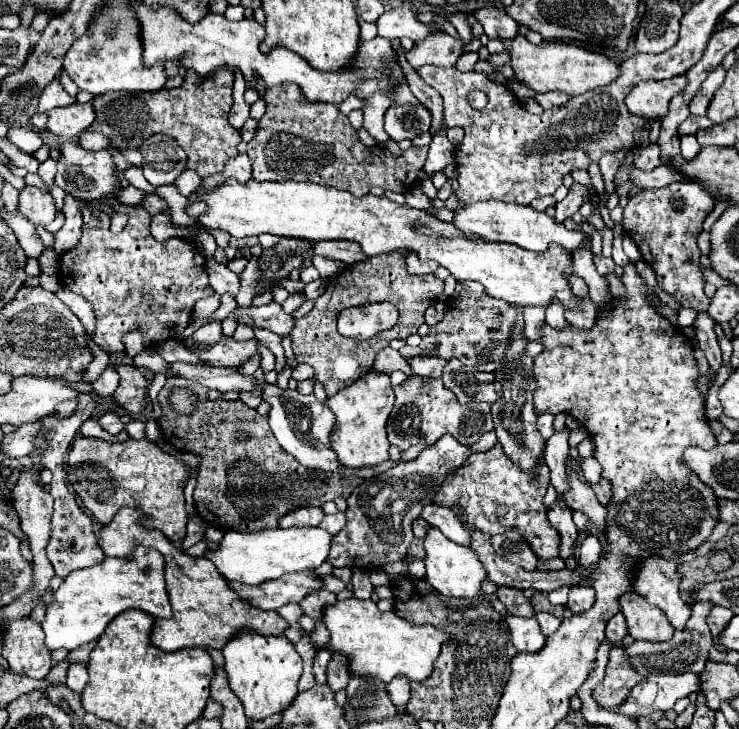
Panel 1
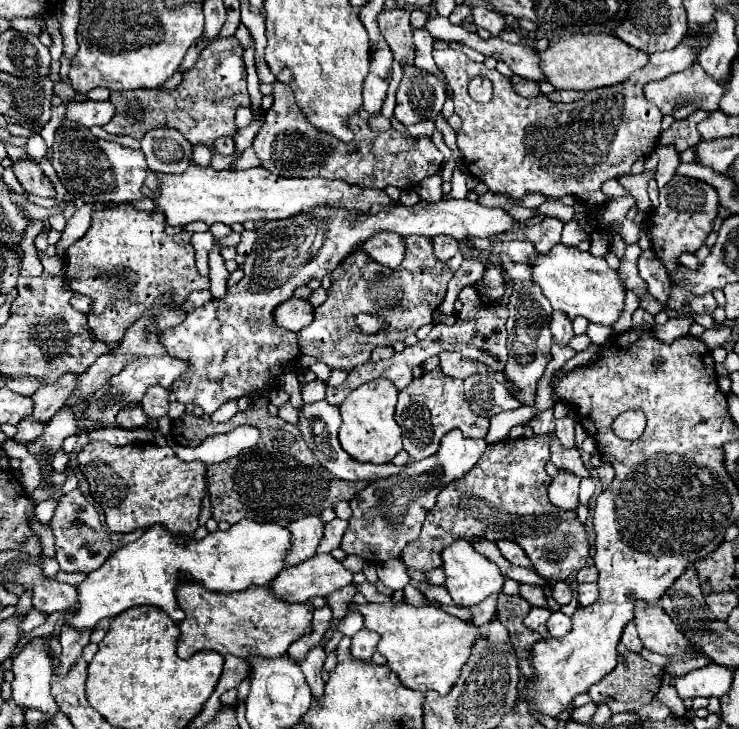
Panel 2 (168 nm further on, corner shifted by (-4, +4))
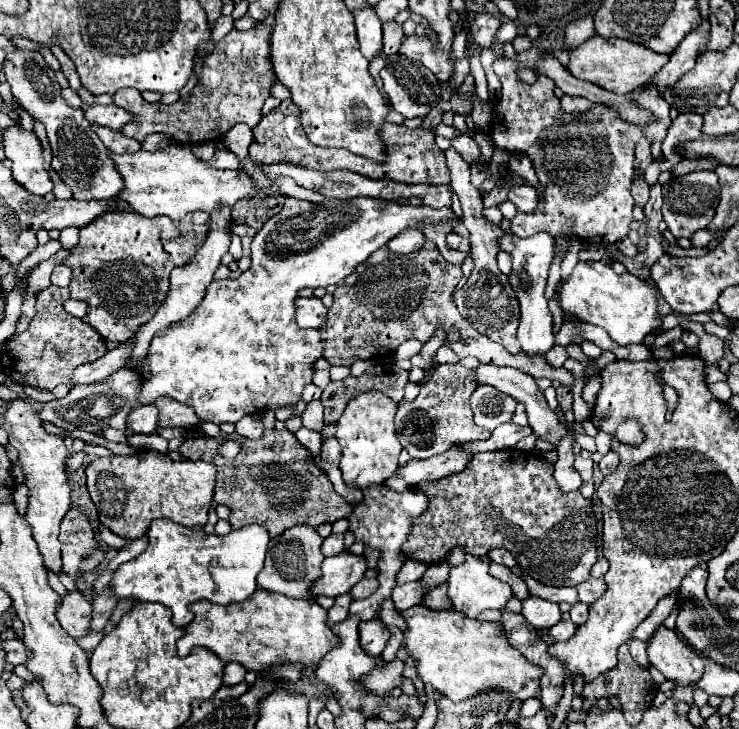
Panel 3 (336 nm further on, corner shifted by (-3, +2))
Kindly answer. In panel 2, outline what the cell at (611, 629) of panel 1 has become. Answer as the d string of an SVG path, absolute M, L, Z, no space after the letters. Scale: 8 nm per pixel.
M628 623L628 625L624 627L620 643L624 643L624 645L626 645L628 649L632 649L632 651L640 651L640 649L642 649L642 643L640 643L640 639L638 639L638 633L636 633L634 623Z

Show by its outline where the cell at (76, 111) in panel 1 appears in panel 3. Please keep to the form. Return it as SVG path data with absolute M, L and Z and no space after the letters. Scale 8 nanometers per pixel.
M93 105L85 109L85 119L97 125L105 125L113 131L121 131L123 125L133 121L133 113L125 111L119 105Z

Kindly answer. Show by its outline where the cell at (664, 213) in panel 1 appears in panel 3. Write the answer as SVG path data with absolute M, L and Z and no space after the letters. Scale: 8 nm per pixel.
M693 171L689 175L677 177L663 185L663 221L675 237L691 237L695 231L705 229L719 205L719 179L715 171Z

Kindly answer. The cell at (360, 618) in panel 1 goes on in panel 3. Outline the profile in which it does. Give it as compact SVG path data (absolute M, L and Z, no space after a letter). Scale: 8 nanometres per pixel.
M415 605L401 615L409 625L405 631L405 647L417 661L415 667L421 681L451 701L465 701L487 691L505 691L515 695L517 701L539 697L543 669L531 665L531 661L509 645L501 623L477 621L455 609L431 611L423 605Z

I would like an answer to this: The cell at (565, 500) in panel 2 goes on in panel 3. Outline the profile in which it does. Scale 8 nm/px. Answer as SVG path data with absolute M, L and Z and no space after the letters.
M567 431L565 433L565 437L559 441L559 445L557 445L557 455L559 455L559 459L557 459L557 463L555 463L555 473L553 473L553 477L555 477L555 481L559 483L559 489L563 491L563 493L569 493L569 491L577 491L579 487L581 487L581 475L575 471L575 467L573 467L573 459L575 459L575 455L573 455L573 443L575 443L575 435L573 435L573 431Z

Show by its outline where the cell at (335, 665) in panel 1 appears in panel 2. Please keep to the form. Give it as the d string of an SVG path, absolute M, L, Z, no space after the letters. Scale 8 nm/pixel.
M360 629L354 637L352 637L352 645L350 645L350 653L356 659L372 659L374 651L376 651L376 643L378 643L380 635L374 635L372 631Z

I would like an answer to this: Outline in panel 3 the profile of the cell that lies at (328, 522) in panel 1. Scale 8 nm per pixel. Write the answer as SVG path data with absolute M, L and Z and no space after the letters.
M331 533L331 535L323 541L321 551L323 551L323 555L325 555L325 557L343 553L343 551L345 551L345 547L343 547L343 535L341 535L341 533Z

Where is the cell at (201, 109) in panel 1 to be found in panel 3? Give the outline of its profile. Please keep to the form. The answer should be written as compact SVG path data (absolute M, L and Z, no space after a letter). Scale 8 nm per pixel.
M257 23L249 31L233 29L227 33L205 59L207 69L193 93L173 105L147 103L137 89L121 89L113 95L115 105L135 115L135 121L123 127L123 135L143 143L147 135L163 133L181 145L195 145L217 141L237 123L255 127L261 121L261 107L275 83L275 73L271 73L271 29L273 25L269 23Z

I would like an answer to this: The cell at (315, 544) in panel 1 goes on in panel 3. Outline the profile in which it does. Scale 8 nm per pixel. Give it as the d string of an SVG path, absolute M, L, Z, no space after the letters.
M157 519L151 523L147 535L149 535L149 547L145 549L145 553L141 553L137 559L123 563L115 569L111 589L117 595L117 599L133 597L135 601L161 603L173 611L173 625L187 627L189 621L193 619L193 613L189 609L193 601L207 599L211 603L229 605L229 603L245 601L257 589L255 577L263 569L267 545L269 545L269 535L261 525L245 525L237 531L231 531L225 537L219 537L219 535L207 535L203 531L183 527L167 519Z

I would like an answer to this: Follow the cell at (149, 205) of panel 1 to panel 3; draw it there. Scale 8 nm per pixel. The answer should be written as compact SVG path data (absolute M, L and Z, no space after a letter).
M17 51L5 59L3 71L7 75L7 83L11 85L13 97L29 111L33 119L45 125L53 149L51 167L73 191L73 197L79 201L115 197L123 189L123 179L117 173L115 163L111 163L109 149L91 131L89 121L83 117L83 109L69 107L63 101L61 87L55 79L55 71L45 63L43 55L33 51Z

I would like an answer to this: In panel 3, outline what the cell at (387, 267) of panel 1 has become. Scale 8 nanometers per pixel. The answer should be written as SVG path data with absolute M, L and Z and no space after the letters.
M427 241L421 251L415 251L415 253L409 253L409 255L391 253L387 247L377 249L375 253L371 253L371 257L367 261L363 261L363 265L359 265L359 269L355 269L355 273L351 273L351 277L345 277L337 285L337 291L333 293L335 303L329 309L327 319L325 319L323 327L321 327L323 345L325 345L323 357L331 365L351 367L359 359L369 359L369 357L375 357L375 355L379 355L383 351L395 351L407 339L417 339L421 343L427 343L435 335L435 331L439 327L445 329L447 333L451 331L451 327L459 327L459 341L457 343L449 343L445 339L445 345L451 347L459 357L471 357L473 355L481 363L509 365L509 367L517 367L517 369L523 369L523 371L531 373L535 379L537 377L547 377L551 381L573 385L573 375L565 367L555 369L555 367L547 365L545 357L541 357L541 355L537 355L537 357L525 357L525 353L513 355L507 349L503 349L499 343L491 341L489 337L483 337L483 335L475 333L475 329L471 329L471 325L461 317L461 313L457 311L455 303L451 301L451 293L455 291L455 287L457 287L457 283L459 283L461 277L463 277L461 267L447 263L443 259L443 255L439 253L439 249L435 247L433 241Z

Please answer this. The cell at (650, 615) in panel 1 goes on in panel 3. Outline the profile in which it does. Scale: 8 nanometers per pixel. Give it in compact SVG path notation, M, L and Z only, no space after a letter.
M659 627L647 653L651 665L675 685L695 685L703 677L705 659L683 643L675 631Z

